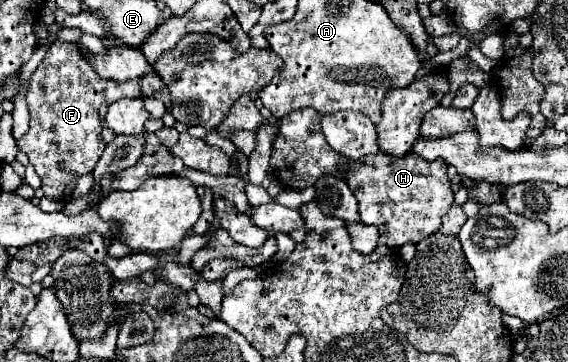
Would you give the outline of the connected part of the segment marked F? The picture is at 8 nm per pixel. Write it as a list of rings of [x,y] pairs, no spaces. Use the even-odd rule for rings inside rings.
[[[55,41],[45,59],[39,63],[37,71],[29,79],[29,89],[25,95],[29,107],[29,131],[17,141],[17,147],[29,157],[37,175],[43,181],[43,193],[53,201],[71,199],[77,179],[91,173],[95,163],[103,153],[99,107],[103,103],[119,101],[123,97],[139,97],[141,83],[133,81],[109,81],[99,79],[93,67],[87,63],[77,43]]]

